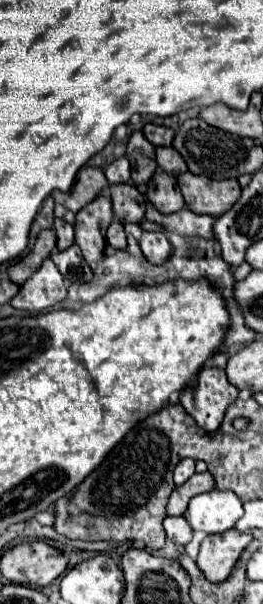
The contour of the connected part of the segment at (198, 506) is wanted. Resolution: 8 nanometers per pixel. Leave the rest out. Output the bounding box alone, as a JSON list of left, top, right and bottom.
[185,489,243,535]

